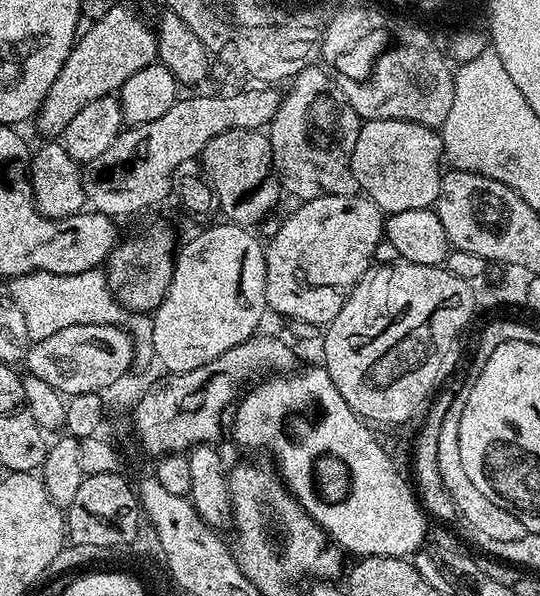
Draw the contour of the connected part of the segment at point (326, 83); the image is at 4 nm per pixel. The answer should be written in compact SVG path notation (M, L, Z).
M310 67L296 74L289 84L292 92L282 97L281 106L269 125L275 174L282 191L296 196L299 202L325 195L354 196L360 191L351 159L361 121L332 73L322 72L320 68Z

